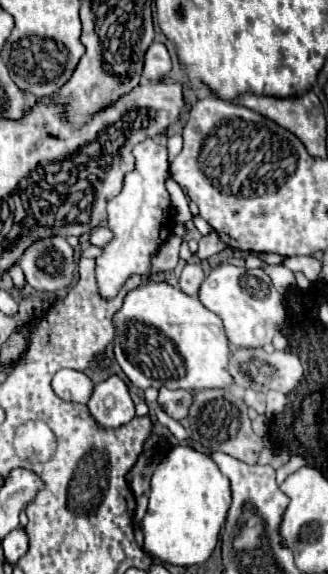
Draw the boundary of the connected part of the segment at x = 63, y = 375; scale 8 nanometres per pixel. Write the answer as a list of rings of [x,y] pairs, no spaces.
[[[59,370],[53,378],[53,390],[67,402],[87,404],[93,394],[93,380],[79,370]]]

